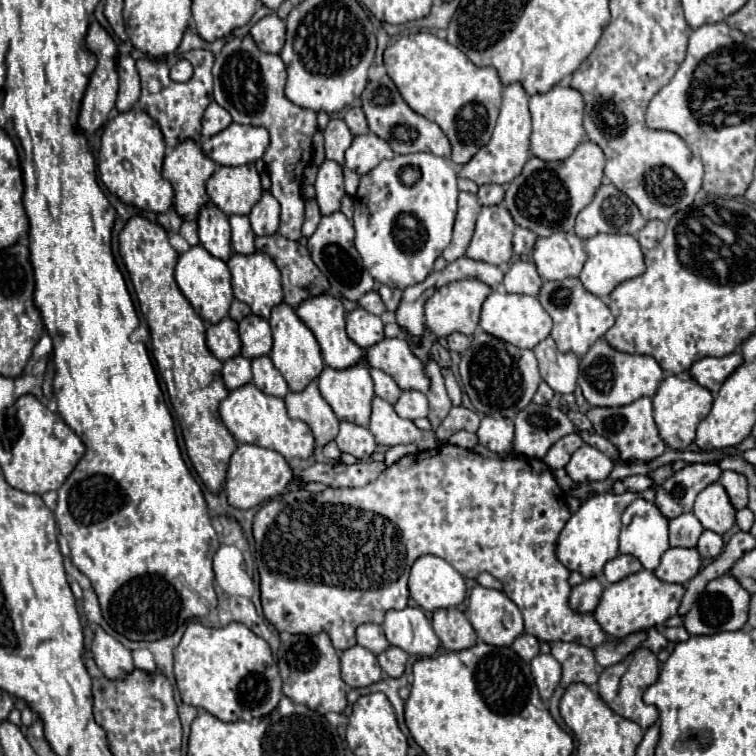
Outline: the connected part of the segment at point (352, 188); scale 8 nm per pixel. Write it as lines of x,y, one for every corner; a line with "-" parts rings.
343,166
343,176
345,176
345,190
347,190
347,196
355,196
357,192
357,186
359,186
359,176
355,172
351,172
349,168

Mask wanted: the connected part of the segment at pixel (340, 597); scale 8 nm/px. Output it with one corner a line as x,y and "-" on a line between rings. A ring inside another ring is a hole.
445,444
439,446
437,450
429,450
429,452
421,452
415,456
405,456
401,460
397,460
393,466
385,468
377,480
373,480
371,484
363,486
363,488
327,488
317,496
311,496
307,490
295,490
295,492
287,492
281,494
273,500
269,500
267,504
261,506
261,510
255,514
255,522
253,522
253,536
255,536
255,560
257,560
257,570
261,576
261,606
263,606
263,614
265,618
279,630
279,632
289,632
289,634
319,634
319,632
327,632
333,646
343,652
351,646
357,644
355,640
355,630
361,624
367,622
375,622
375,624
383,624
385,614
389,610
403,610
409,602
409,588
407,588
407,580
409,580
409,570
413,566
413,562
423,556
423,554
433,554
439,556
443,560
447,560
463,578
477,578
481,572
489,572
493,574
497,580
503,582
505,586
505,594
517,604
517,608
523,614
525,620
525,634
535,636
537,640
563,640
563,642
579,642
583,646
589,648
597,648
599,644
603,644
607,640
605,632
599,628
599,624
595,624
593,614
577,614
567,606
569,600
569,592
571,586
567,582
569,578
569,570
557,560
557,538
559,532
563,530
563,524
567,524
567,520
571,518
569,508
567,508
567,500
565,500
565,492
559,488
559,484
553,478
551,468
543,462
543,460
531,460
527,456
517,456
517,458
485,458
473,450
461,448
461,446
453,446
453,444
-
363,514
363,518
367,520
369,530
355,530
353,528
353,516

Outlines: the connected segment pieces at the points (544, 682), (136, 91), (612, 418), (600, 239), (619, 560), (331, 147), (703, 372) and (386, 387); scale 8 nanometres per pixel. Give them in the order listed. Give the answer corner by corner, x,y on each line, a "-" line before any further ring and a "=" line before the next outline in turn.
539,654
535,656
535,660
531,660
531,674
535,678
541,698
549,700
561,682
559,662
551,654
=
119,54
117,60
117,74
119,74
119,96
117,96
117,110
127,112
133,108
141,94
139,74
135,68
135,60
129,54
=
639,398
627,406
619,406
619,408
591,408
587,412
587,418
591,420
595,432
599,436
607,436
607,440
611,440
625,462
649,462
659,458
665,450
667,444
663,442
663,438
659,436
659,430
655,426
653,420
653,408
651,408
651,400
649,398
=
599,234
589,240
585,240
585,252
587,252
587,262
581,270
581,284
595,296
605,298
609,296
615,286
621,282
641,276
645,272
643,264
643,252
639,248
639,242
633,236
619,236
619,234
=
619,554
615,560
609,560
605,564
605,578
613,584
613,582
619,582
623,578
627,578
629,574
635,574
639,572
643,566
639,564
639,560
635,556
627,556
627,554
=
333,118
325,128
325,156
337,164
343,164
343,154
351,146
351,132
343,120
=
733,352
725,358
703,358
695,362
689,370
689,374
711,394
717,394
721,384
743,364
743,358
739,352
=
371,368
371,378
375,382
375,394
383,400
387,400
389,404
395,404
401,390
399,386
395,384
395,380
391,376
387,376
383,370
377,370
377,368

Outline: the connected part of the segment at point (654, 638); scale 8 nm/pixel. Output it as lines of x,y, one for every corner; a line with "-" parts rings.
649,628
649,630
647,630
647,634
649,634
649,638
643,642
643,646
645,646
645,648
649,648
651,652
659,654
659,652
667,646
665,636
663,636
663,634
659,634
655,628

